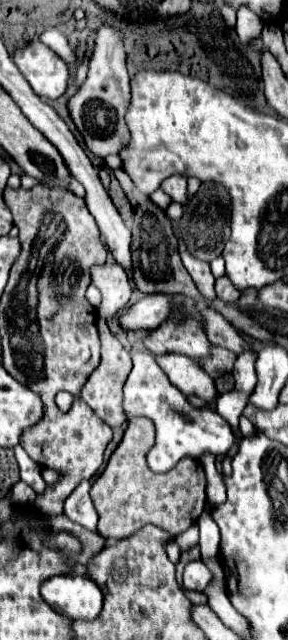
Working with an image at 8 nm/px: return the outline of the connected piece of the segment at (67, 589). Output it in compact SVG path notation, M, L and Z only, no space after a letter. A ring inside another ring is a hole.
M51 577L41 585L43 599L69 619L95 619L103 607L103 591L89 577Z

